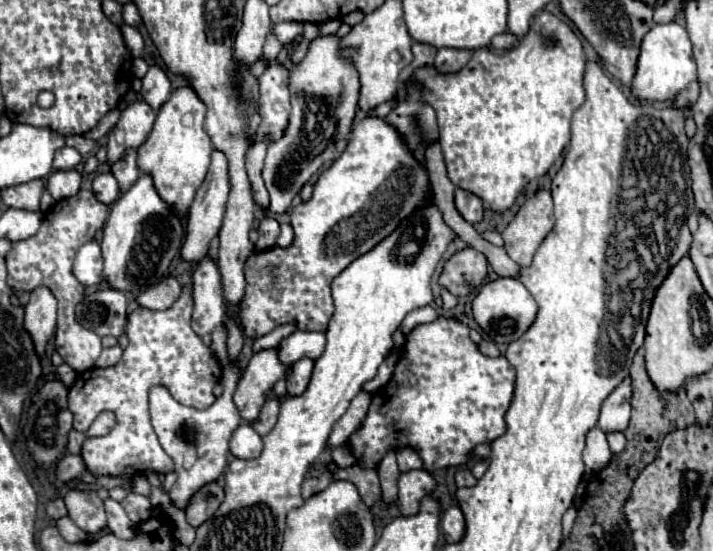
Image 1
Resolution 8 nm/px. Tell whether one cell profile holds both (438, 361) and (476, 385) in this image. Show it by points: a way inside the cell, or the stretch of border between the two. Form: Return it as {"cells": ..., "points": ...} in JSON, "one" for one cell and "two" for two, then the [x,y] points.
{"cells":"one","points":[[453,388]]}

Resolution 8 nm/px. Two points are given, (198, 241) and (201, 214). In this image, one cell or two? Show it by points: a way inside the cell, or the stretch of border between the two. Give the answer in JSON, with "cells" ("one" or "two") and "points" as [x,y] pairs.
{"cells":"one","points":[[196,227]]}

